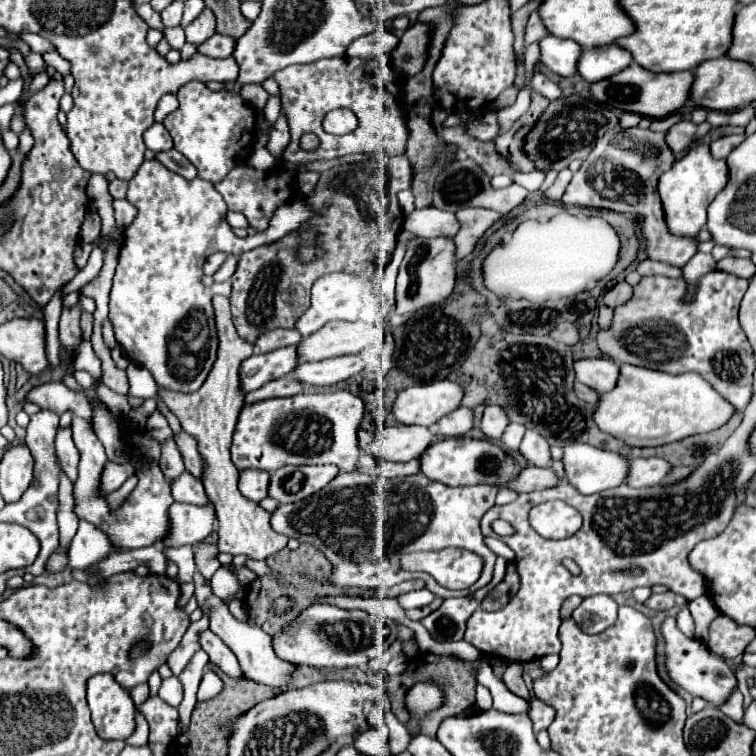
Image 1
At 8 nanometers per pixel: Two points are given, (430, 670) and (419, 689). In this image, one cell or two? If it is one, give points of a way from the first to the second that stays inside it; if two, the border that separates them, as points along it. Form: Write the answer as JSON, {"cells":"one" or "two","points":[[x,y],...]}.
{"cells":"two","points":[[410,713],[410,710],[406,707],[405,698],[408,691],[417,682],[437,682],[444,694],[443,704]]}

